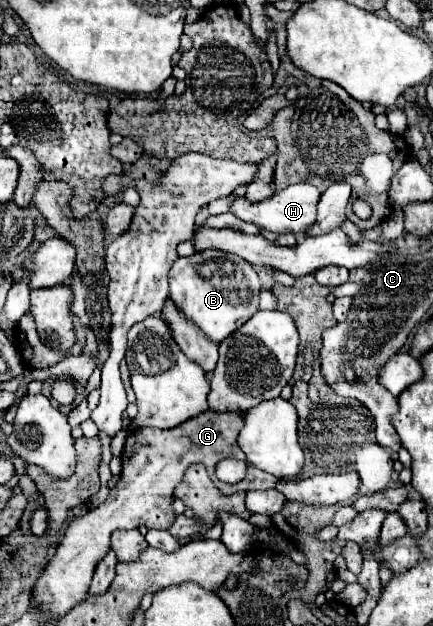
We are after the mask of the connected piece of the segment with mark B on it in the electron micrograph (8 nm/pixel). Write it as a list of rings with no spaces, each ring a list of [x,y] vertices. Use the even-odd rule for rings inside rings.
[[[214,250],[178,258],[170,268],[170,298],[214,342],[222,342],[258,312],[260,290],[262,284],[252,264]]]

